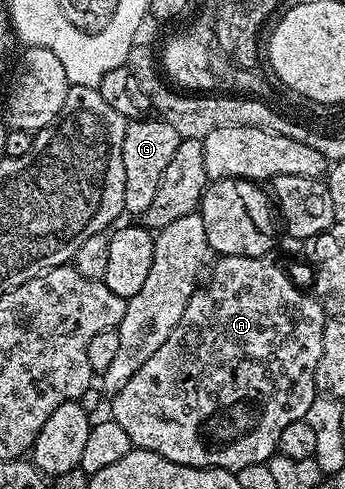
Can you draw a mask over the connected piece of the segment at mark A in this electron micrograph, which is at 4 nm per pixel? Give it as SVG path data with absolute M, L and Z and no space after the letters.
M223 255L217 260L218 264L214 268L211 266L208 271L208 278L202 286L195 290L194 296L188 301L188 309L184 309L184 317L180 317L180 321L176 325L176 329L172 329L172 333L168 333L168 341L164 341L164 345L160 345L160 349L156 349L156 353L152 353L152 357L148 357L148 361L144 361L144 365L140 365L140 369L136 369L136 373L132 373L132 377L128 377L128 383L120 390L113 392L112 399L114 404L111 405L109 414L121 427L128 432L131 444L135 448L143 451L151 451L152 453L160 453L160 457L164 457L168 461L176 461L176 465L188 465L189 467L219 467L225 471L238 472L244 469L244 465L256 465L257 463L265 463L278 450L278 442L280 441L280 433L288 425L292 425L292 421L297 419L305 419L308 413L308 405L312 405L312 401L316 397L316 388L314 386L314 378L316 377L316 365L320 365L320 353L324 349L324 325L328 318L322 306L319 305L317 298L313 294L301 291L292 280L286 276L286 271L282 267L277 267L270 257L232 257L231 255Z

